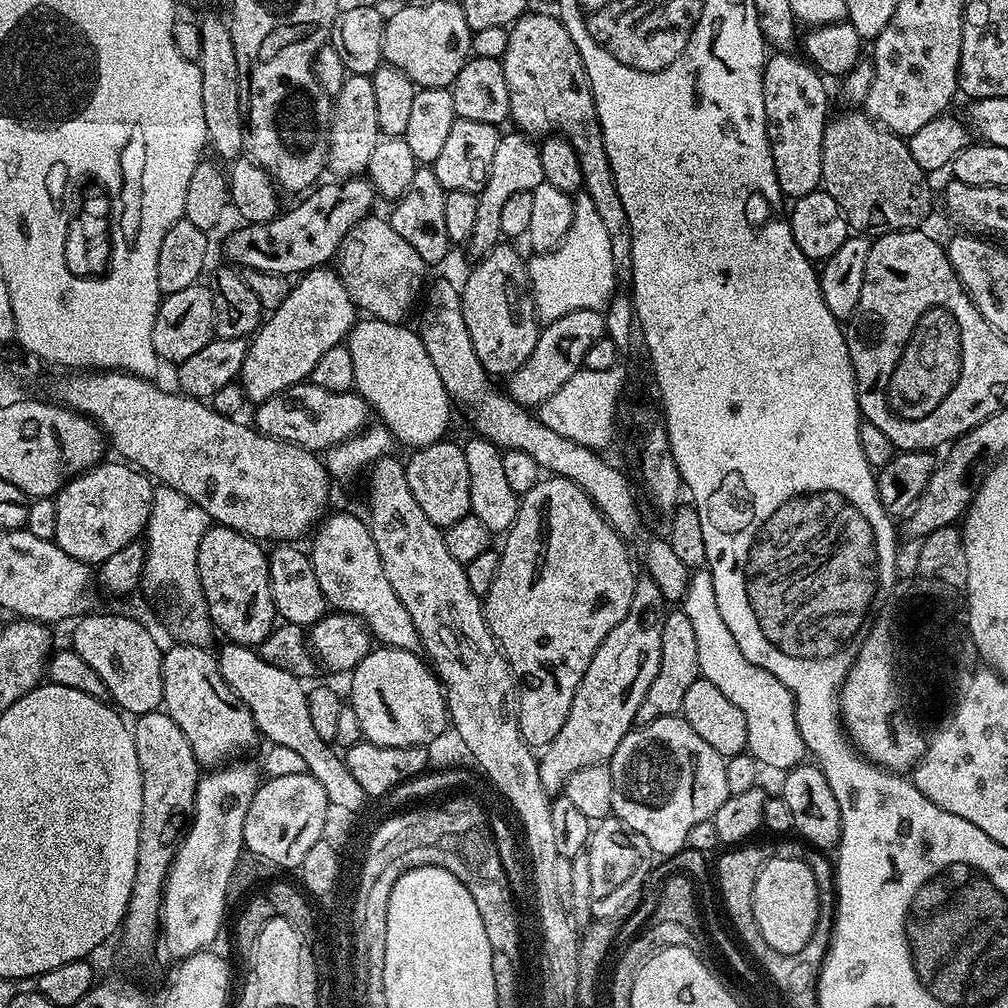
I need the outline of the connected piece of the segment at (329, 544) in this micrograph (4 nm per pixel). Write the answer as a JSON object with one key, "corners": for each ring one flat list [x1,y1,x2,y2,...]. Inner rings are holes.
{"corners":[[334,512,311,537,310,555,322,594,337,613,357,616,362,620,381,645,419,653,422,645,414,618,410,618,410,610,402,606,402,598,394,594,394,586,390,586,390,578,386,578,371,527,361,517,360,521,348,512]]}

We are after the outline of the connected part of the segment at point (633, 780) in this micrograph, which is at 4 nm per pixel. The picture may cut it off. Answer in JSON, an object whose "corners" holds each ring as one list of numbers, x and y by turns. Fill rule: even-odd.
{"corners":[[683,715,663,716,654,722,637,727,628,732,622,742,618,742,618,750,614,750,610,761,614,794,612,795,612,815,618,817,630,830,638,830,646,842,650,842,653,853,657,857,672,856,675,852,685,851,686,834,698,822,706,822,715,817,722,802,728,800,726,786,726,760,709,746,685,722]]}

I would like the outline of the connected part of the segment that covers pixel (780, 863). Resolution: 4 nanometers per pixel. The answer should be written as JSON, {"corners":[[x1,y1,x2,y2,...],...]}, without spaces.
{"corners":[[776,856,765,859,760,865,756,881,752,887,752,913,757,930,762,934,762,938,774,950,782,954,794,955,802,950,810,941,811,935,814,934,815,923,818,922,818,884,814,880,814,874,811,873,810,867,804,858,795,860,792,856]]}

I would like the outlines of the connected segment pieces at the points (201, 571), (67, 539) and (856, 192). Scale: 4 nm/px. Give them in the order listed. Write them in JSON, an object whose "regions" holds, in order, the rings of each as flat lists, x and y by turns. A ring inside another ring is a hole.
{"regions":[[[210,526,198,545,198,578,215,631,231,643,259,646,271,634,278,617,268,577,265,549,251,536,233,528]],[[101,462,95,468,89,468,87,472,71,477,54,497,58,510,58,530,54,543,66,550,70,558,78,558,89,566,99,566,106,558,110,558,110,554,118,554,122,546,139,541,148,526,152,509,153,481,131,463,116,463,120,464]],[[848,111,852,112,837,120,836,117,829,119,824,126,820,175,823,191,840,204,853,233,868,234,871,228,889,232,919,229,923,225,920,223,932,212,929,173,914,162,905,137,889,132,867,111]]]}

